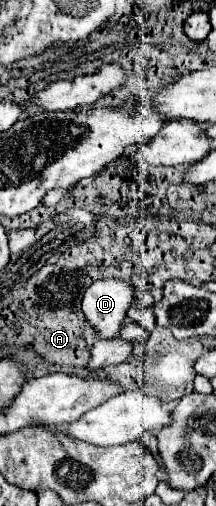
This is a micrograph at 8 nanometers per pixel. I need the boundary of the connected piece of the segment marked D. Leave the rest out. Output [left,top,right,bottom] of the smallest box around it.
[82,278,132,338]

